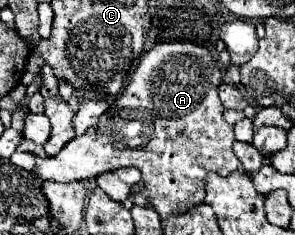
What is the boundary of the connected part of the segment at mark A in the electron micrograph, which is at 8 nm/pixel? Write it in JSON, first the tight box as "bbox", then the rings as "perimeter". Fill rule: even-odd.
{"bbox":[35,41,239,219],"perimeter":[[[191,41],[157,43],[153,49],[143,53],[137,69],[133,71],[131,83],[113,99],[109,111],[101,117],[101,121],[85,135],[69,141],[59,155],[47,159],[35,157],[35,173],[43,181],[71,183],[93,179],[99,173],[107,173],[119,167],[137,167],[143,173],[145,181],[145,205],[151,205],[161,219],[167,219],[175,213],[185,213],[203,201],[205,177],[209,173],[227,177],[227,173],[239,169],[239,159],[233,153],[233,125],[223,119],[225,107],[217,95],[221,81],[221,65],[213,59],[207,47]]]}

